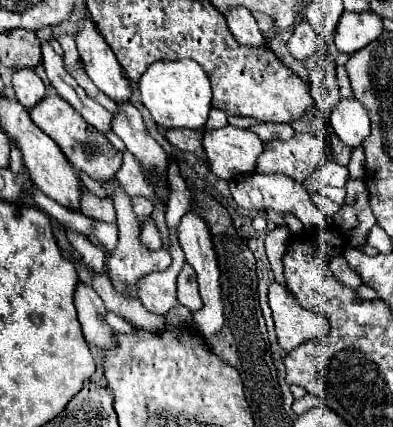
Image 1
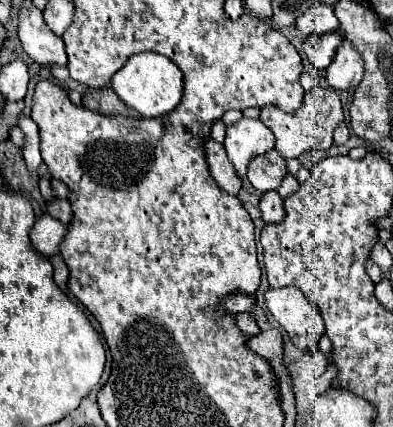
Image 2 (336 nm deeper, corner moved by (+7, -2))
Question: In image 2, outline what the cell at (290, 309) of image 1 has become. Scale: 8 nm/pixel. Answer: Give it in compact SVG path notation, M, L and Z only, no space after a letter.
M299 287L269 289L265 293L265 303L295 347L313 349L319 345L319 339L325 335L323 317L319 309L305 299L305 293Z

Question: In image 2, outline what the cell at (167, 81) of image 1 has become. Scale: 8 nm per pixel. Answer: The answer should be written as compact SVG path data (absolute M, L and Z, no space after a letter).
M137 53L129 57L127 63L113 75L111 87L129 107L139 111L141 117L159 117L173 111L173 107L181 101L183 75L171 59L159 53Z

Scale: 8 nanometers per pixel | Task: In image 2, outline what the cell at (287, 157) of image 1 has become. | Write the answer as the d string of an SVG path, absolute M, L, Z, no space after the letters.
M317 83L313 91L305 93L301 109L297 109L295 113L285 113L277 105L265 105L261 107L261 121L275 133L275 151L281 157L301 157L305 151L327 151L333 145L333 129L343 121L343 111L335 89Z

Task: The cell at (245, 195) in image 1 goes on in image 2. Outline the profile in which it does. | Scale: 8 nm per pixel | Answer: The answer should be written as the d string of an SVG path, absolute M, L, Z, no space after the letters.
M275 149L267 151L265 155L253 157L247 165L247 179L261 193L277 189L281 185L281 179L285 177L285 173L287 173L287 169L285 169L283 157Z

